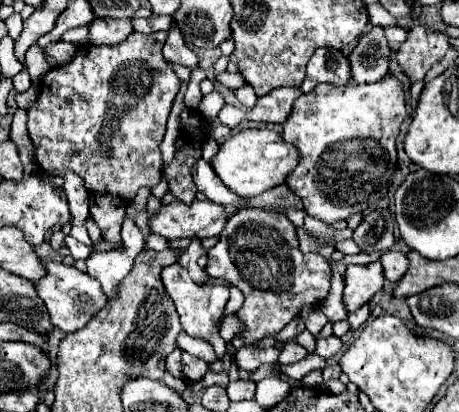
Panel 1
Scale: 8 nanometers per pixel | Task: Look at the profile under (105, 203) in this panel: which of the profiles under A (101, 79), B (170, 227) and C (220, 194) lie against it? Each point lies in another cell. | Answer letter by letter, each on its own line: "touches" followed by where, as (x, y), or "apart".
A: touches (111, 194)
B: apart
C: apart

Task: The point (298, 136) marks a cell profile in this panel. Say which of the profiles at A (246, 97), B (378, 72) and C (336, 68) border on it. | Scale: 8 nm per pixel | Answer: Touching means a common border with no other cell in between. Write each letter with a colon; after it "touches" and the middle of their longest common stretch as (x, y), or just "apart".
A: apart
B: touches (368, 82)
C: touches (326, 82)

